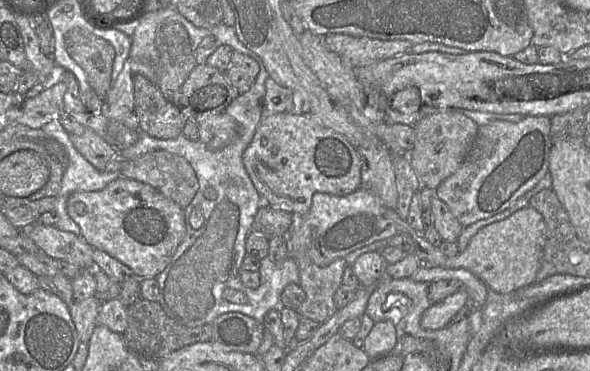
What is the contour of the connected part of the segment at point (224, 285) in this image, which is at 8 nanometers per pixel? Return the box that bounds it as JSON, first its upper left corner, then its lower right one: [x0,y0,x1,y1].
[118,23,299,328]

